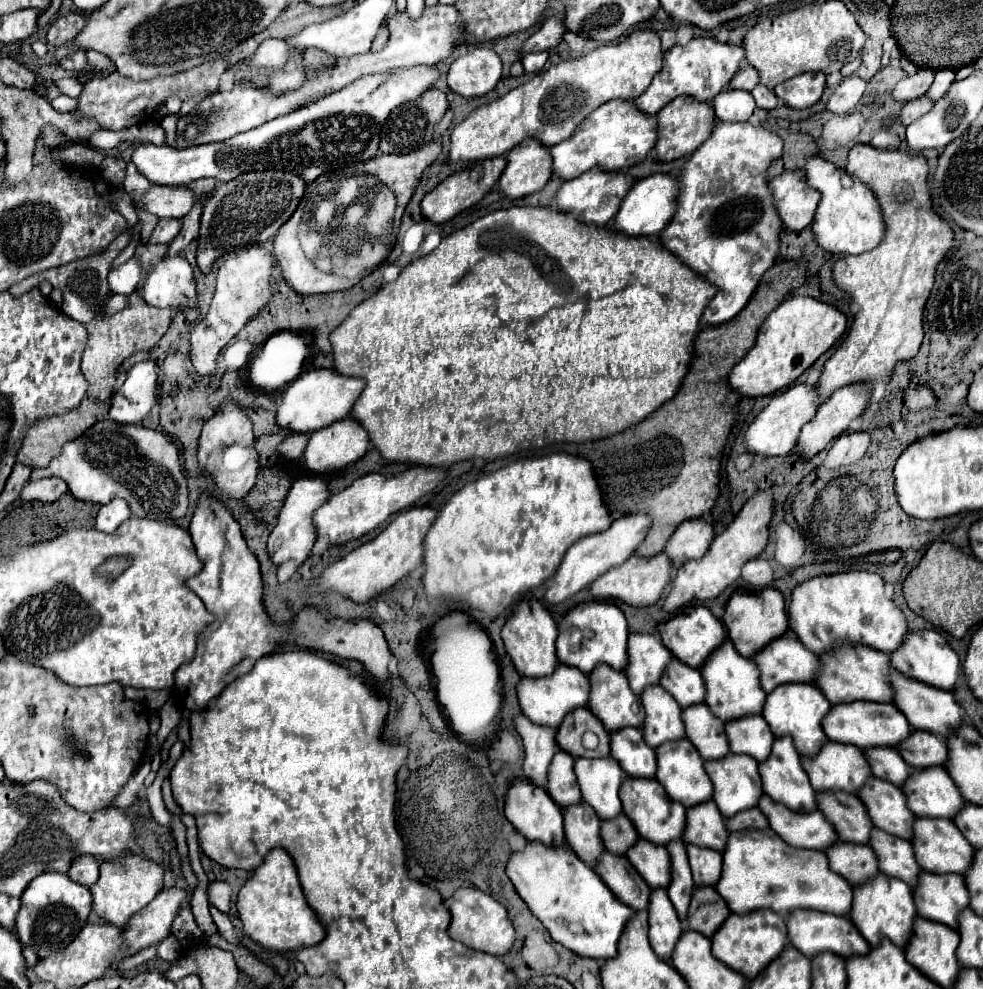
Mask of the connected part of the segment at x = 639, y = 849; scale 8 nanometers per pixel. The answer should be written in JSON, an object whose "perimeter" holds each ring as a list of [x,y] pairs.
{"perimeter":[[[640,838],[640,842],[630,850],[630,856],[626,856],[638,874],[650,884],[652,890],[656,888],[668,888],[672,880],[672,862],[666,848],[658,848],[656,844],[650,844]]]}

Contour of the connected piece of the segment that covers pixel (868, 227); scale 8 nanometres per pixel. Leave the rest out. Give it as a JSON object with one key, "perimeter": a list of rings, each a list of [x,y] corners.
{"perimeter":[[[820,156],[804,158],[804,164],[798,170],[804,174],[808,188],[820,192],[820,202],[810,226],[820,248],[830,254],[862,254],[880,244],[884,234],[882,214],[876,196],[870,188],[866,188],[866,184],[862,186],[860,180],[850,178],[844,170],[822,160]]]}

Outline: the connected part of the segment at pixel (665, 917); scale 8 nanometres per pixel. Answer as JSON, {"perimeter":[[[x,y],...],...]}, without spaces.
{"perimeter":[[[652,892],[650,896],[650,946],[656,956],[664,962],[672,960],[672,952],[676,942],[682,936],[682,924],[678,924],[678,916],[666,892]]]}

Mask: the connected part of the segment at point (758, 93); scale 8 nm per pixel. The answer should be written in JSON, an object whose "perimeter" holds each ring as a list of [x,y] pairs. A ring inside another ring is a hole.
{"perimeter":[[[758,84],[758,88],[754,88],[750,94],[754,96],[754,100],[756,100],[756,106],[758,106],[758,108],[772,110],[772,108],[776,108],[776,106],[778,106],[778,98],[776,98],[776,94],[774,94],[772,90],[768,90],[766,86],[762,86],[762,84]]]}

